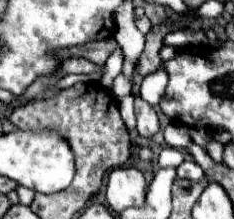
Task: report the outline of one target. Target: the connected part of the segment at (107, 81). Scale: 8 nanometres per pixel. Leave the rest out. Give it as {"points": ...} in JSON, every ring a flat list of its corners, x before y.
{"points":[[116,47,114,53,108,57,106,61,106,73,102,75,102,85,106,85,106,89,112,89,112,79,122,71,122,49]]}

